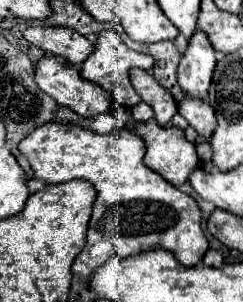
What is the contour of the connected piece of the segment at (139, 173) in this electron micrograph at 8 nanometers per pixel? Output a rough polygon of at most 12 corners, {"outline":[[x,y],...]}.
{"outline":[[44,124],[18,150],[46,184],[90,182],[88,248],[208,250],[196,200],[144,166],[144,142]]}

